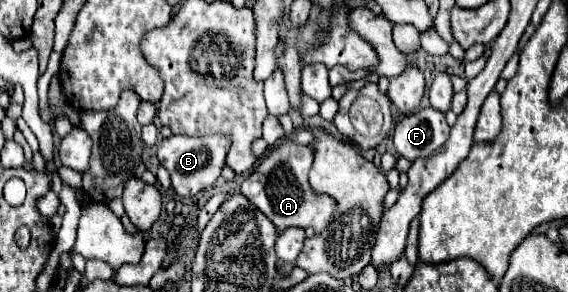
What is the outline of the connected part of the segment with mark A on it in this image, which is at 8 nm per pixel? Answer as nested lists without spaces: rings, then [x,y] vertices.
[[[290,141],[274,149],[240,185],[240,193],[250,199],[282,233],[288,227],[310,229],[320,233],[328,227],[328,219],[334,213],[334,201],[326,195],[314,195],[308,185],[308,171],[312,167],[312,147],[294,145]]]

